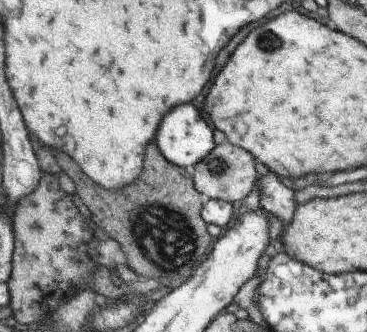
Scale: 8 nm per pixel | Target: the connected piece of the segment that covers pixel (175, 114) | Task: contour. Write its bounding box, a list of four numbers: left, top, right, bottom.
[155,102,213,171]

